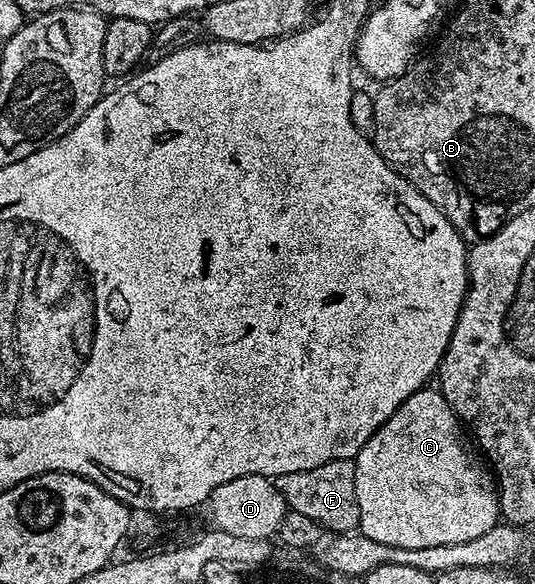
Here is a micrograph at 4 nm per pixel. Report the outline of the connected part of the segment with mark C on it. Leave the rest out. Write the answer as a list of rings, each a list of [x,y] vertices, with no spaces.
[[[422,389],[411,393],[411,397],[407,397],[407,401],[403,401],[403,405],[399,405],[399,409],[395,409],[395,413],[391,413],[389,420],[366,441],[363,449],[359,449],[357,458],[353,460],[355,501],[359,501],[359,521],[361,522],[360,534],[371,537],[371,541],[383,541],[383,545],[395,545],[399,549],[427,549],[427,545],[451,545],[459,541],[472,541],[474,537],[487,533],[487,529],[497,526],[501,513],[501,504],[497,498],[497,484],[490,468],[486,466],[482,456],[475,450],[466,428],[458,419],[457,414],[453,412],[450,403],[441,396],[440,390],[429,390]]]

